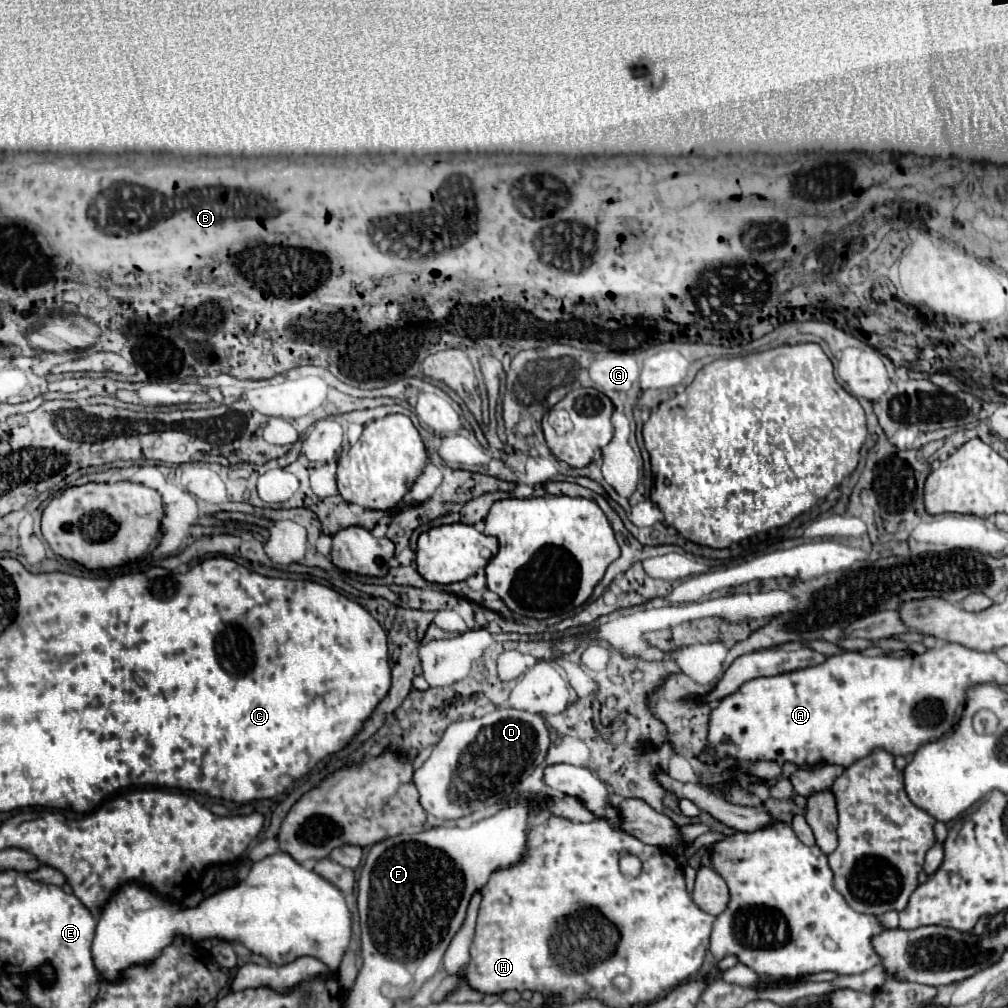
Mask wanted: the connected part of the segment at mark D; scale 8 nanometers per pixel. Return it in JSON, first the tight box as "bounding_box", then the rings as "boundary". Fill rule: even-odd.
{"bounding_box":[412,708,550,820],"boundary":[[[516,708],[494,710],[482,718],[460,720],[446,728],[430,758],[414,772],[412,782],[426,814],[440,820],[458,820],[512,794],[524,774],[544,762],[550,730],[540,714]]]}

